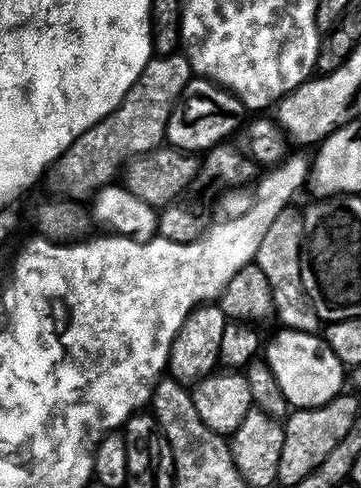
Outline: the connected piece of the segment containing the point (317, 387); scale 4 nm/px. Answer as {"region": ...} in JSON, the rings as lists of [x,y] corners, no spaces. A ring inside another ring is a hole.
{"region":[[[283,329],[272,339],[268,349],[266,346],[265,360],[271,366],[273,375],[277,375],[277,383],[281,383],[281,391],[292,410],[325,407],[344,392],[345,366],[337,355],[333,355],[322,336]]]}

